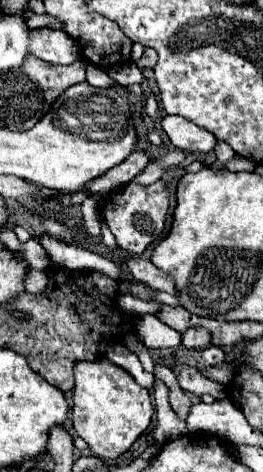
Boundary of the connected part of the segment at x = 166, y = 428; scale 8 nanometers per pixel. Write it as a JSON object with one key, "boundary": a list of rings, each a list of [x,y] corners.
{"boundary":[[[158,379],[154,387],[154,403],[156,403],[156,427],[152,431],[154,439],[163,444],[189,433],[186,425],[178,425],[178,415],[172,411],[168,403],[168,389]]]}

